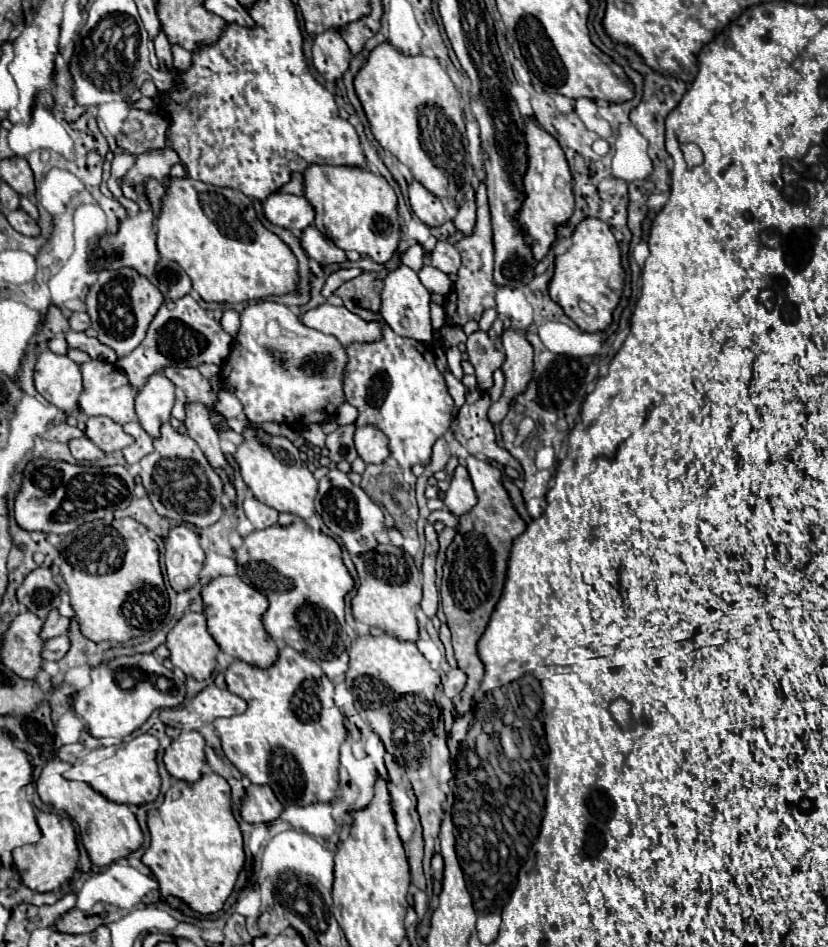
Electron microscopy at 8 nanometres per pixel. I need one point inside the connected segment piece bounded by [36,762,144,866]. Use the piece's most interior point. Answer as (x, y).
(109, 831)

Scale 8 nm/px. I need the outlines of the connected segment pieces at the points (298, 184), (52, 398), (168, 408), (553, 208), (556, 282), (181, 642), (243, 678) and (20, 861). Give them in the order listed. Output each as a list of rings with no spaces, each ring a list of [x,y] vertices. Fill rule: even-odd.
[[[294,173],[291,177],[290,182],[282,186],[279,192],[295,194],[295,195],[303,195],[304,194],[304,184],[303,184],[303,176],[300,173]]]
[[[44,350],[36,362],[34,370],[36,390],[56,408],[66,414],[80,414],[78,398],[84,392],[80,364],[68,356],[56,356],[50,350]]]
[[[160,372],[150,376],[148,384],[136,396],[136,414],[140,426],[150,438],[160,438],[160,426],[168,422],[174,406],[174,384]]]
[[[526,122],[526,142],[528,142],[528,170],[524,176],[526,200],[520,210],[520,222],[526,228],[526,240],[532,246],[534,258],[542,260],[552,242],[556,240],[558,226],[564,226],[574,214],[574,194],[572,194],[572,174],[560,144],[540,128],[536,122]]]
[[[588,218],[576,226],[570,250],[556,256],[556,272],[548,290],[550,298],[564,308],[580,330],[600,332],[612,324],[612,312],[618,306],[624,290],[624,268],[620,246],[606,222]],[[586,306],[590,306],[594,312],[588,314],[584,310]]]
[[[186,612],[168,632],[166,646],[170,650],[172,664],[186,676],[196,680],[208,680],[212,676],[220,648],[206,628],[204,614]]]
[[[284,648],[280,650],[276,664],[270,668],[256,668],[246,662],[234,660],[224,674],[228,690],[248,702],[244,714],[214,720],[214,728],[218,730],[228,760],[252,784],[268,784],[282,806],[308,806],[314,802],[332,802],[338,790],[338,754],[346,738],[346,726],[344,716],[332,700],[334,684],[328,680],[322,668],[318,668],[314,660],[296,652],[294,648]]]
[[[38,812],[38,826],[42,830],[42,838],[36,844],[20,846],[12,852],[14,864],[22,876],[22,882],[36,892],[52,892],[68,882],[78,866],[78,844],[72,820],[54,812]]]

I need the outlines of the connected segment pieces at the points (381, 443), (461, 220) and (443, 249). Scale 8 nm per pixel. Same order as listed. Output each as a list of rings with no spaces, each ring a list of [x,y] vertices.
[[[372,424],[364,428],[356,428],[354,444],[356,444],[358,456],[366,464],[380,464],[390,456],[388,438],[384,436],[384,432],[380,432],[380,428],[372,428]]]
[[[464,202],[464,204],[460,204],[458,216],[456,216],[456,220],[454,220],[454,226],[456,226],[464,236],[470,236],[474,224],[476,224],[476,204],[474,204],[474,202]]]
[[[448,240],[438,242],[434,252],[432,252],[432,266],[442,270],[442,272],[446,272],[446,274],[458,272],[458,268],[460,268],[460,254],[458,254],[458,250]]]

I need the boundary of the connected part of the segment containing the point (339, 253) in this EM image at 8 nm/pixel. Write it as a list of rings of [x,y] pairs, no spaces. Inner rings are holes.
[[[308,226],[302,232],[302,248],[306,250],[308,258],[316,260],[318,264],[344,264],[348,258],[344,250],[340,250],[336,244],[332,244],[316,226]]]

